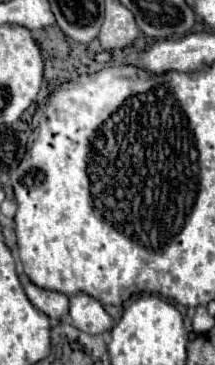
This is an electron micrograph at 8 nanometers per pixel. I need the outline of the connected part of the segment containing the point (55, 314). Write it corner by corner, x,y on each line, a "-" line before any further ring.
24,274
20,278
22,278
24,290
26,290
26,296
40,312
44,312
52,320
60,320
60,318
68,316
68,296
66,294
42,290
42,288
34,286

